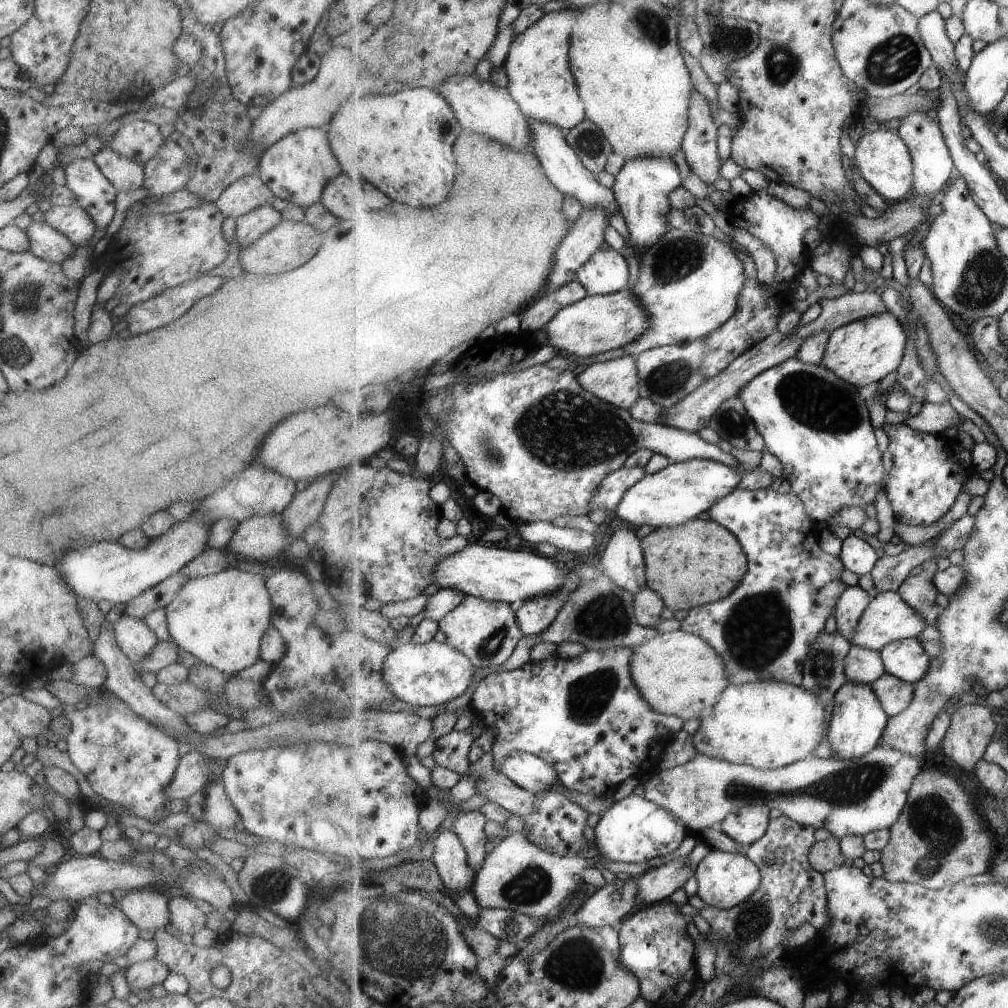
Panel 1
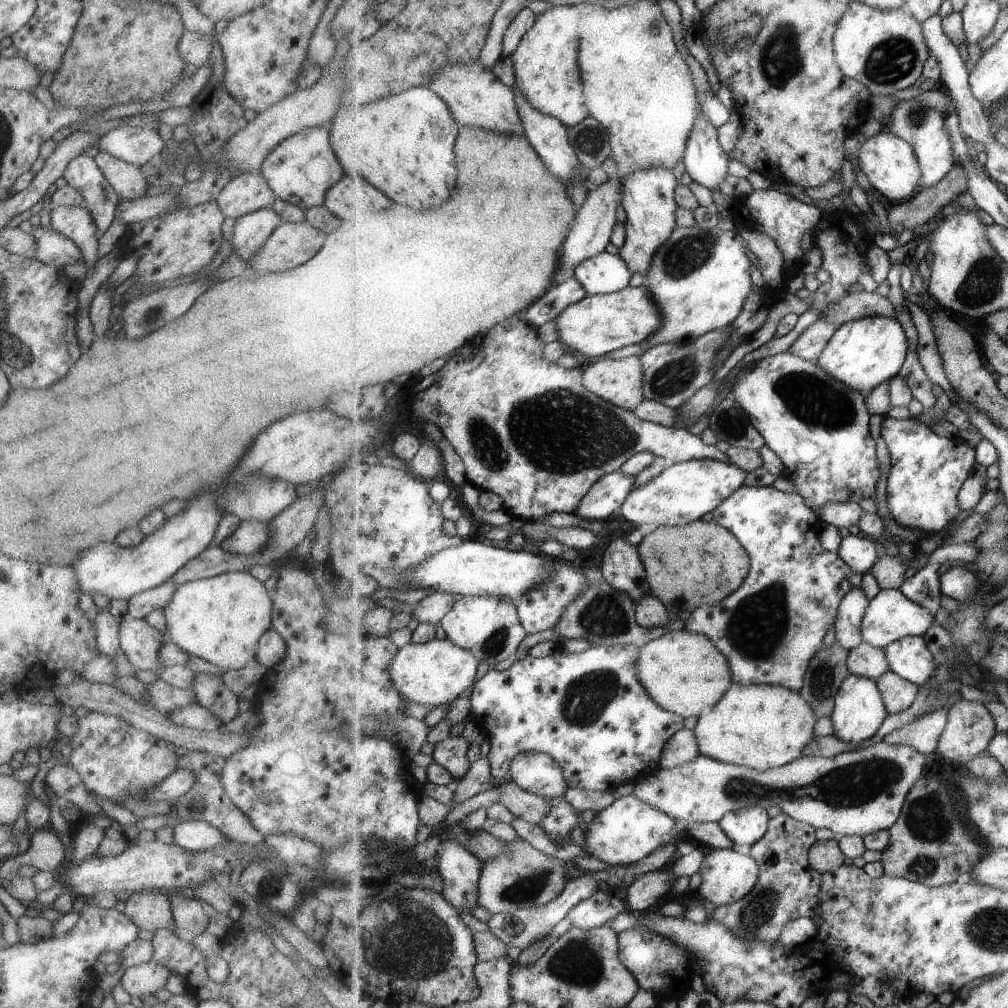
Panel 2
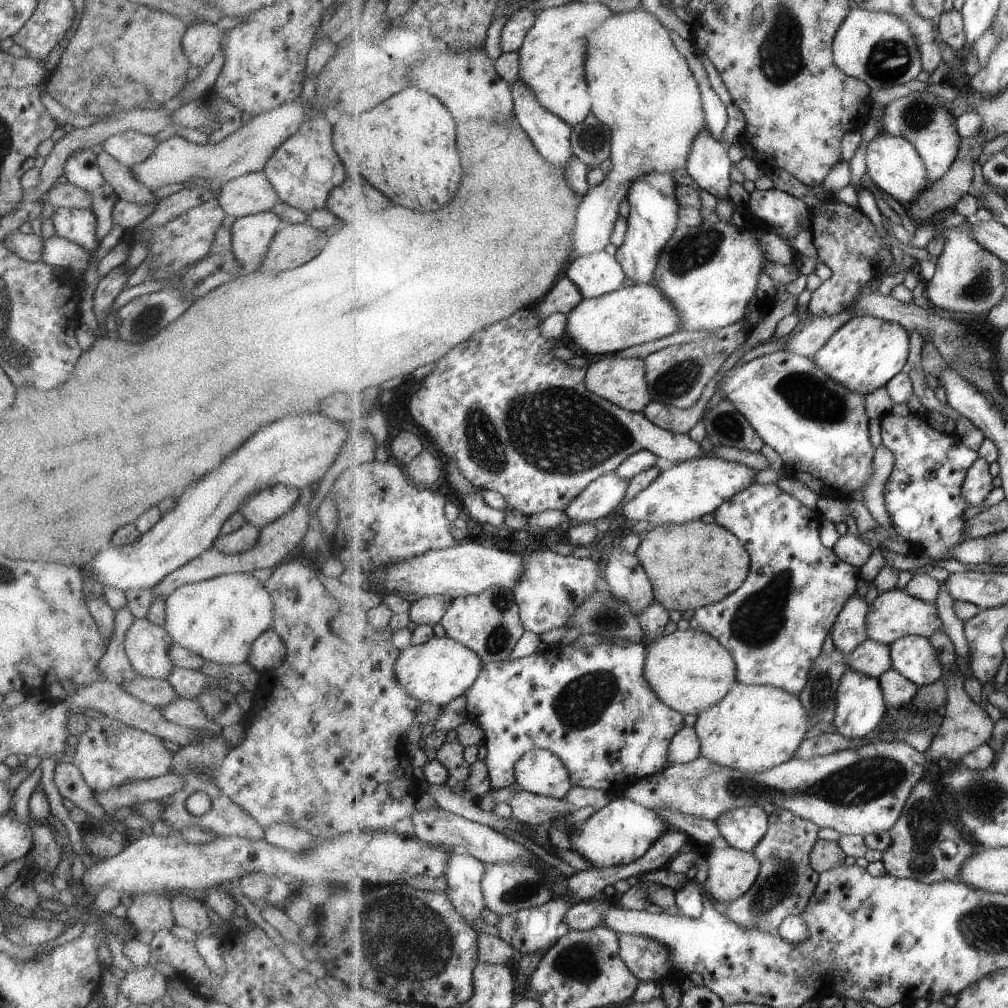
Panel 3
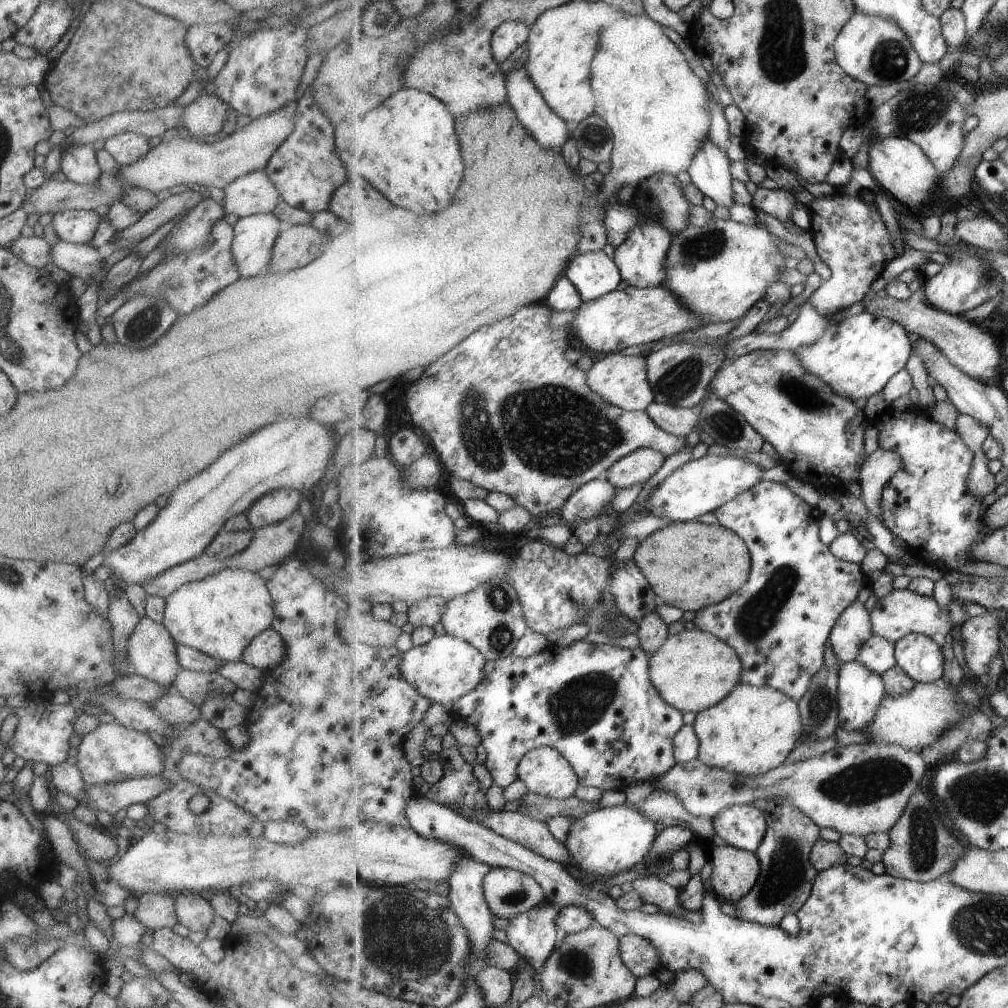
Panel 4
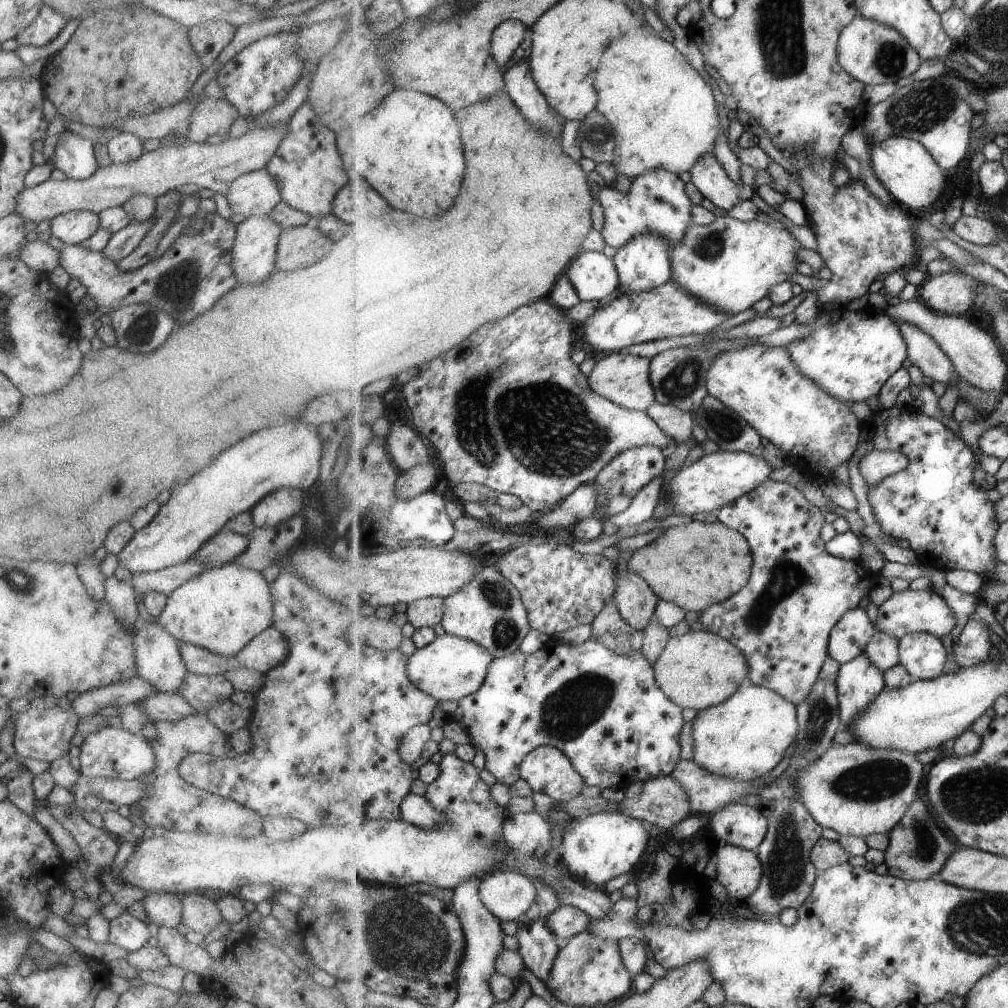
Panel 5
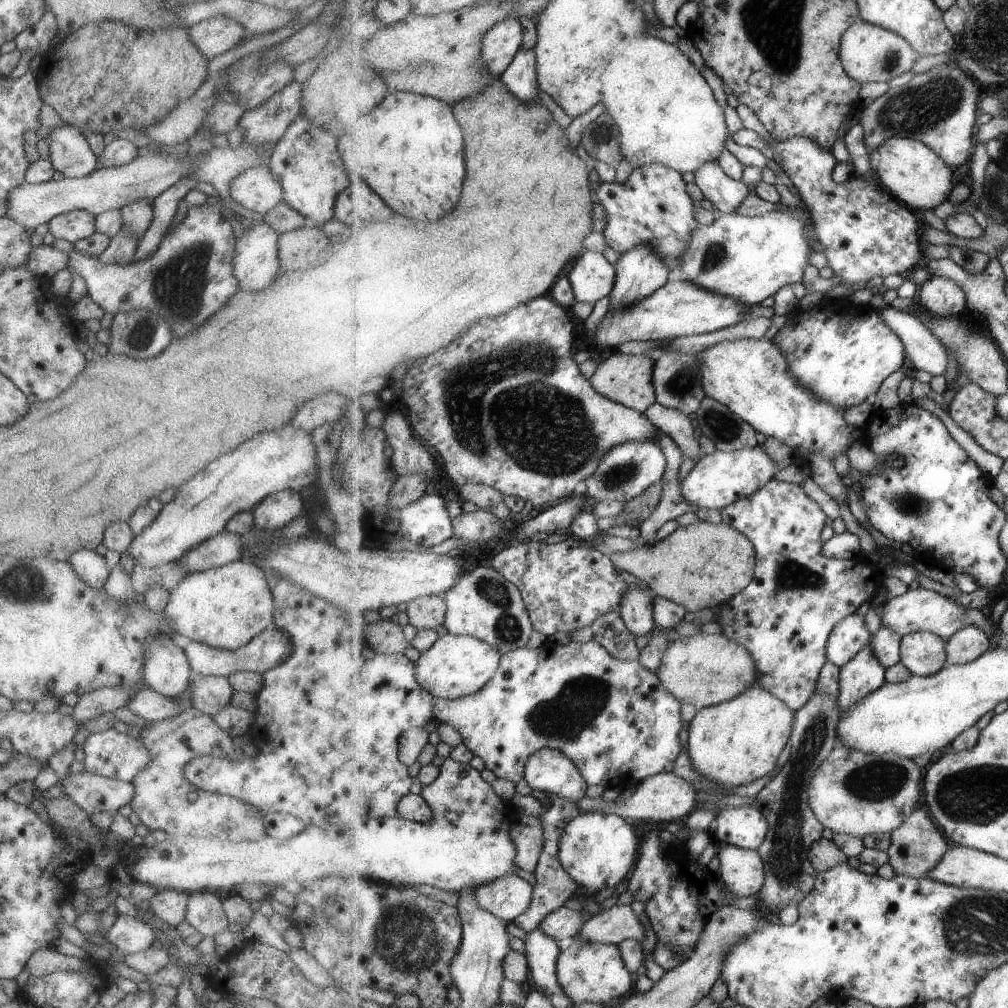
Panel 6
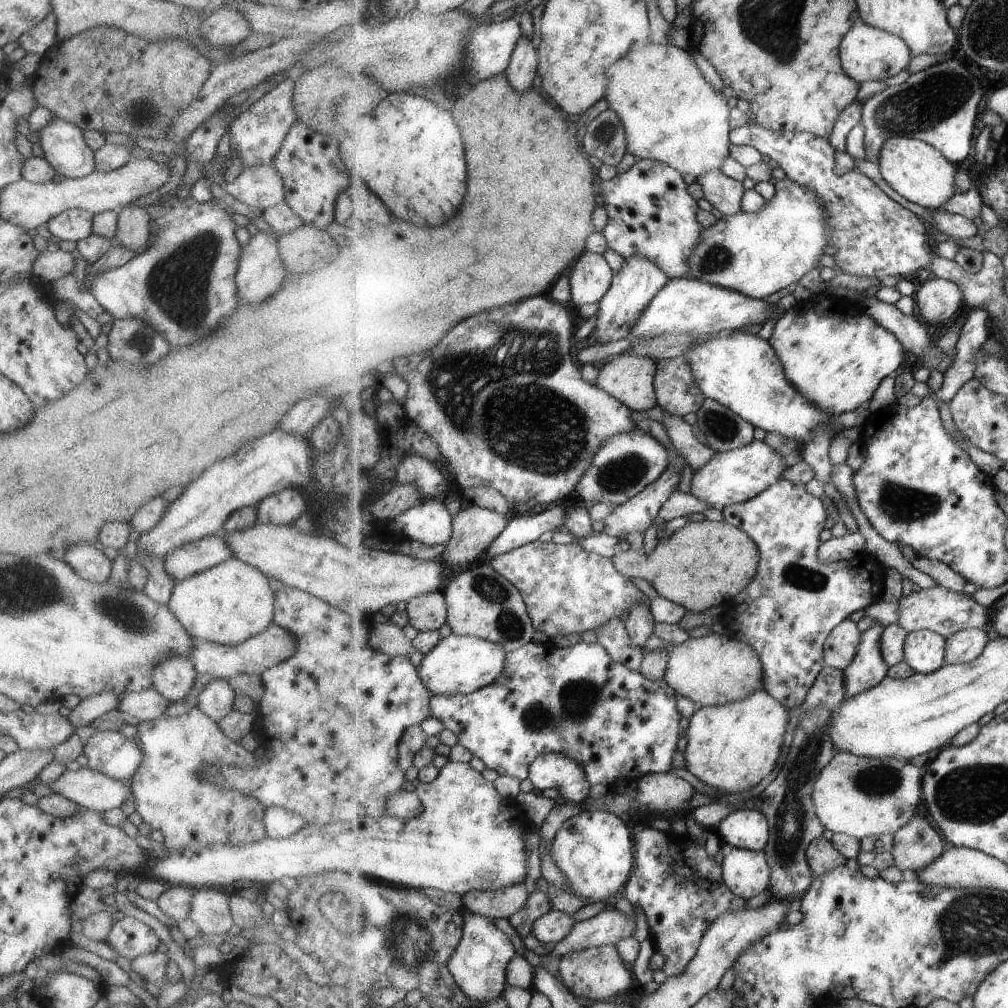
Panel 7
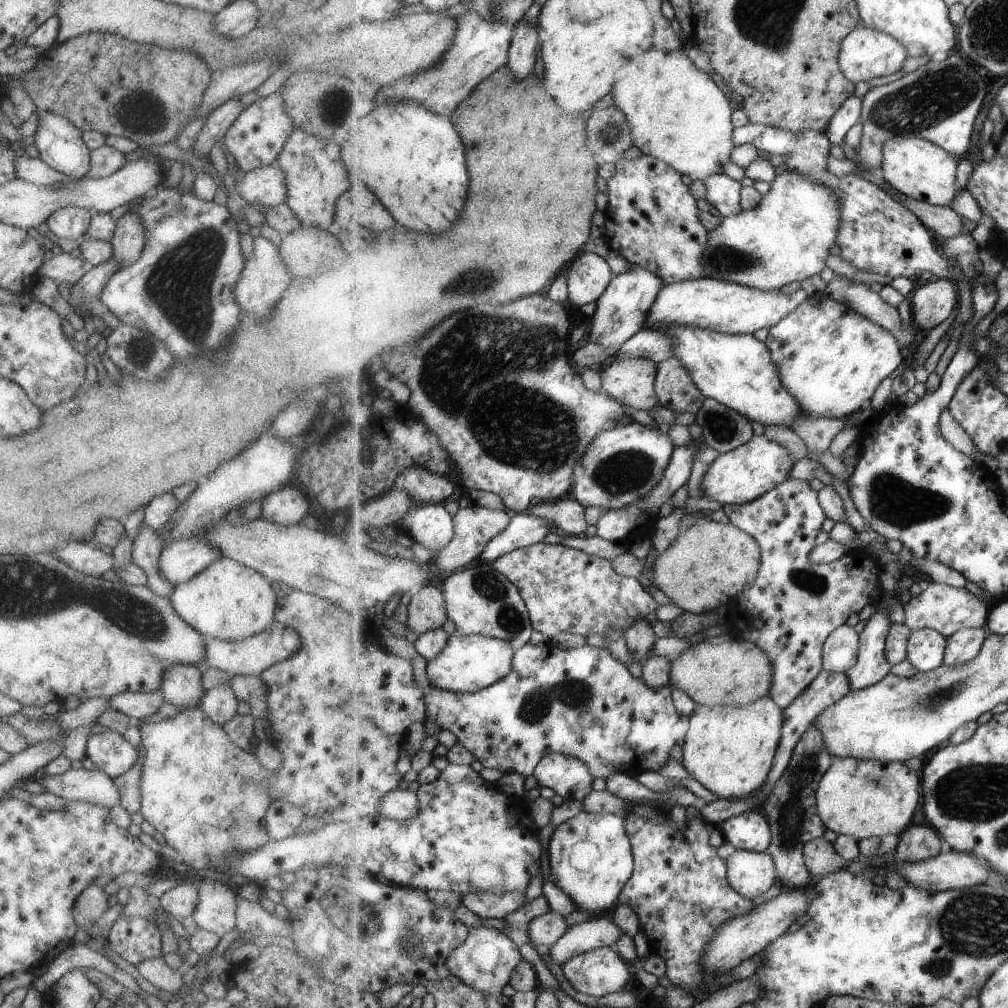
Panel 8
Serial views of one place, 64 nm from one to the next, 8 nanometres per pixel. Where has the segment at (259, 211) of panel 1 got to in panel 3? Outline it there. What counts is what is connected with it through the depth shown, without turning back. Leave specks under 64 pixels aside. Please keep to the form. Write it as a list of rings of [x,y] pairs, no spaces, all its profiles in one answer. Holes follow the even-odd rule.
[[[272,211],[236,218],[230,228],[230,246],[242,274],[258,271],[272,235],[283,225]]]

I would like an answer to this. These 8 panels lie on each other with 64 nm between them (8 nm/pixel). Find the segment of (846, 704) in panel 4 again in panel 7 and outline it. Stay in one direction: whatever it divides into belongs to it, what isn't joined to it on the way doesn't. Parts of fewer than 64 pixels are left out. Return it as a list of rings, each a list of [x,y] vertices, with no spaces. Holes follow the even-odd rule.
[[[873,620],[872,626],[865,630],[861,647],[853,663],[844,672],[846,699],[876,688],[886,680],[890,667],[883,659],[880,648],[883,624]]]

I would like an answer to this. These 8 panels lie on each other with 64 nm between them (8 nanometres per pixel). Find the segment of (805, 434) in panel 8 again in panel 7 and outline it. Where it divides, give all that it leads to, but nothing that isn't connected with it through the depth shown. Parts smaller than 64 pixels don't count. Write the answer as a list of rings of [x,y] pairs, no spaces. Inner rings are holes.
[[[864,403],[857,410],[833,416],[831,423],[822,423],[822,426],[812,435],[803,450],[804,461],[807,462],[815,472],[815,479],[825,484],[833,480],[833,464],[830,458],[830,447],[835,434],[849,427],[865,426],[866,421],[872,414],[870,406]]]

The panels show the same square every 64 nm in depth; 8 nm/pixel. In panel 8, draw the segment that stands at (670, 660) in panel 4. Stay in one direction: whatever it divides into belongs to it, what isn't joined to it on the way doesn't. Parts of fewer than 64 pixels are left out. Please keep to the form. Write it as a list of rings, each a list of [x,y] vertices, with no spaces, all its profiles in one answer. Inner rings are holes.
[[[726,634],[717,638],[698,637],[688,650],[673,660],[670,683],[686,693],[695,704],[749,705],[770,696],[772,665],[767,654],[750,641],[730,638]]]

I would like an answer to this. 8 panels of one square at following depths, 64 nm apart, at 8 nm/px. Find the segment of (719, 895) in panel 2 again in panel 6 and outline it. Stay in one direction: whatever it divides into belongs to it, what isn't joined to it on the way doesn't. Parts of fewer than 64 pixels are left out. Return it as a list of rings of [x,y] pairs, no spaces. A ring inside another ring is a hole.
[[[719,845],[719,878],[735,897],[755,896],[766,880],[766,864],[758,850]]]

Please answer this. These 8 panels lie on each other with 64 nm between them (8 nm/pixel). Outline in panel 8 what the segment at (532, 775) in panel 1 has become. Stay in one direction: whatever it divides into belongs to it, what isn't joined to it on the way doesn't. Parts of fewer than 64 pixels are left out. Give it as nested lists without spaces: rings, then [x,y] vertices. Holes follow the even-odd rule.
[[[562,753],[546,755],[533,776],[539,787],[555,790],[557,800],[585,800],[593,792],[593,776],[579,758]]]

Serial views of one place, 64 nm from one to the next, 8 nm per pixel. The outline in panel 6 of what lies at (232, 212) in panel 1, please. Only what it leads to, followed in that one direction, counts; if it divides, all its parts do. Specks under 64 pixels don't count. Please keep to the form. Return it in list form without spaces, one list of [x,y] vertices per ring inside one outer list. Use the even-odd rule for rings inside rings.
[[[264,165],[245,170],[231,180],[229,197],[235,205],[263,216],[282,202],[282,189]]]

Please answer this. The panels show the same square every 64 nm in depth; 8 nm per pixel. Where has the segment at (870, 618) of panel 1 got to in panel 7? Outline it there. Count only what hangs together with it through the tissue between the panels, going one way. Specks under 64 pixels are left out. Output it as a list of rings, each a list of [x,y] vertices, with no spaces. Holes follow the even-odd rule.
[[[936,585],[930,589],[921,589],[919,592],[911,592],[905,598],[899,598],[899,618],[897,624],[907,633],[928,629],[936,634],[942,635],[946,640],[957,632],[967,628],[989,630],[989,618],[985,617],[986,608],[979,606],[969,595],[951,591],[946,587]]]

